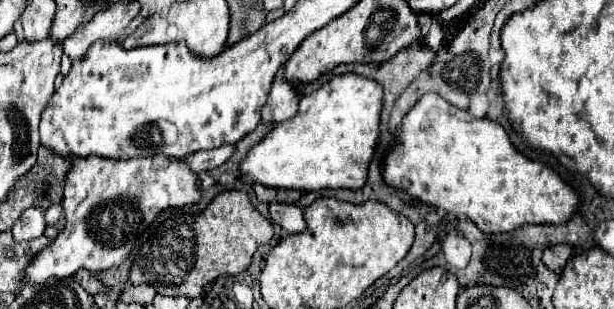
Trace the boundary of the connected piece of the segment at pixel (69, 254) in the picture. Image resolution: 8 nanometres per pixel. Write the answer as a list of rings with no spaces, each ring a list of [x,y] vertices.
[[[164,155],[132,161],[72,159],[72,171],[68,173],[62,201],[66,227],[30,261],[20,281],[20,289],[26,285],[42,285],[52,277],[68,279],[80,269],[100,273],[118,267],[128,257],[136,233],[146,229],[160,211],[166,207],[192,205],[200,199],[196,179],[198,175],[182,161],[164,159]]]

